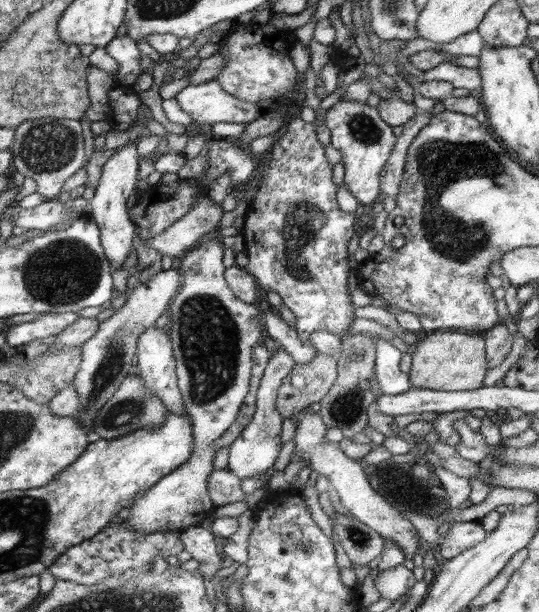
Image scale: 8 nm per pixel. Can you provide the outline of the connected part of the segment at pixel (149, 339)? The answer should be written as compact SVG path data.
M150 327L144 334L140 335L138 347L138 376L144 381L145 387L164 402L170 413L174 415L185 413L182 389L179 388L177 359L167 328Z

